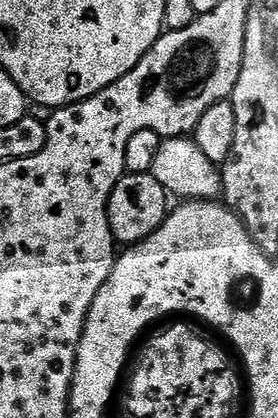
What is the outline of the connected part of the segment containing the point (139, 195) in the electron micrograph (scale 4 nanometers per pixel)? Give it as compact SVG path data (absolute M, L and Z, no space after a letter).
M168 137L161 142L158 155L149 174L130 175L125 173L108 198L108 224L112 238L120 245L140 243L154 233L168 216L170 202L164 187L172 195L181 195L184 201L212 201L221 194L220 173L196 145L192 137Z

